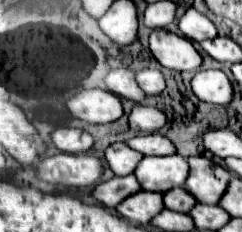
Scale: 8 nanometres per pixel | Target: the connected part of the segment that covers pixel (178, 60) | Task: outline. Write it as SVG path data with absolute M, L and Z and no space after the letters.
M154 30L150 34L150 50L154 58L164 68L170 68L170 70L190 72L202 64L202 56L194 48L194 44L188 38L168 32L168 30Z

